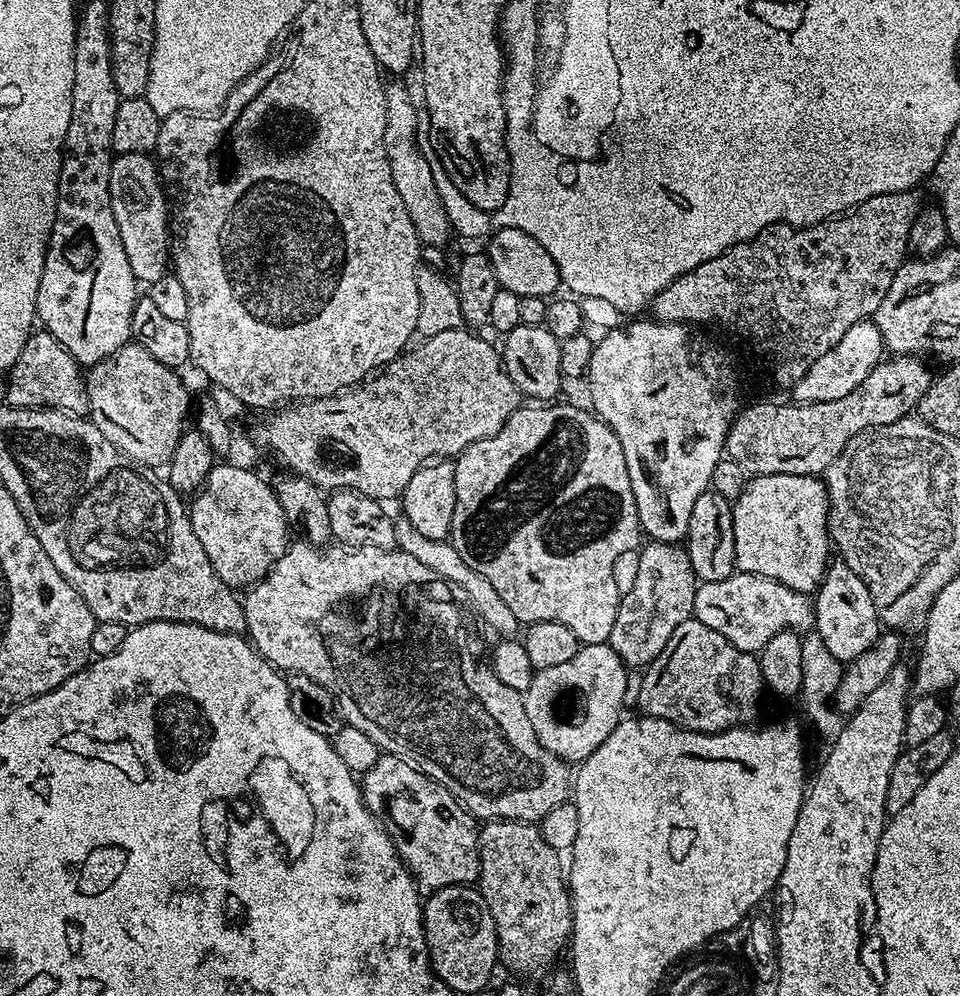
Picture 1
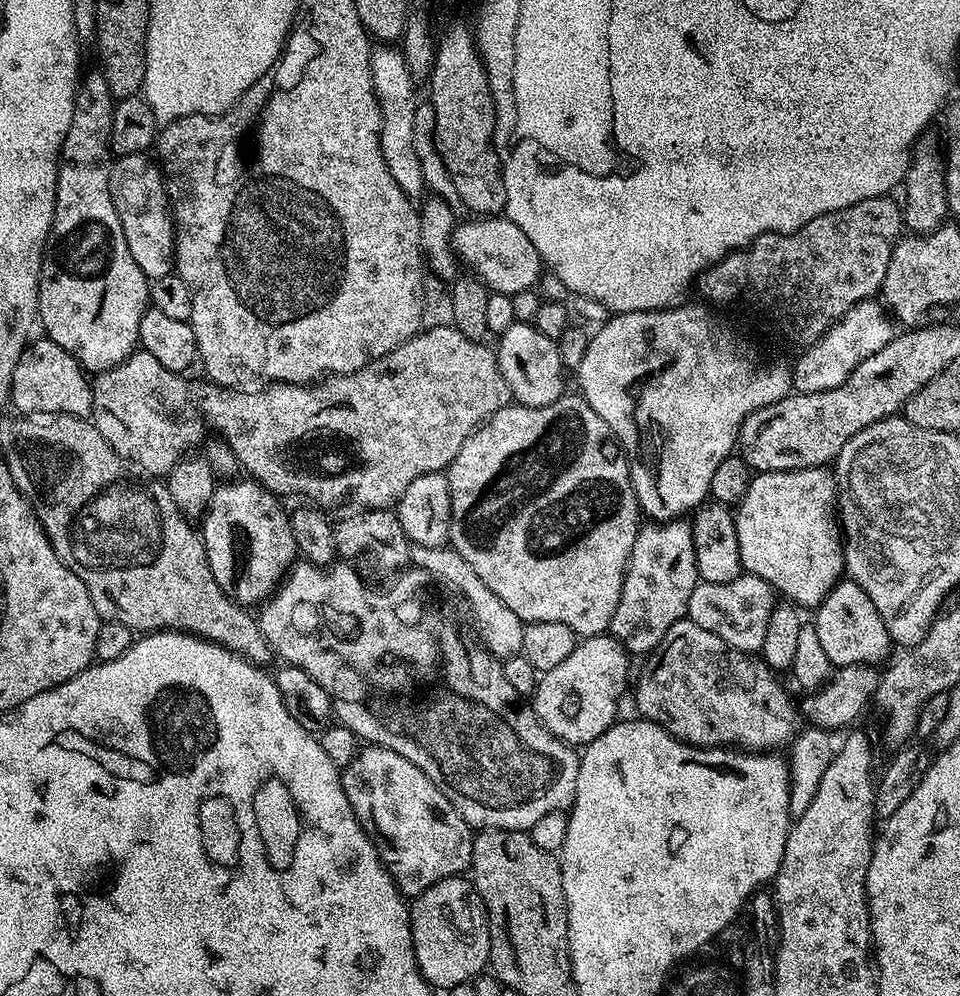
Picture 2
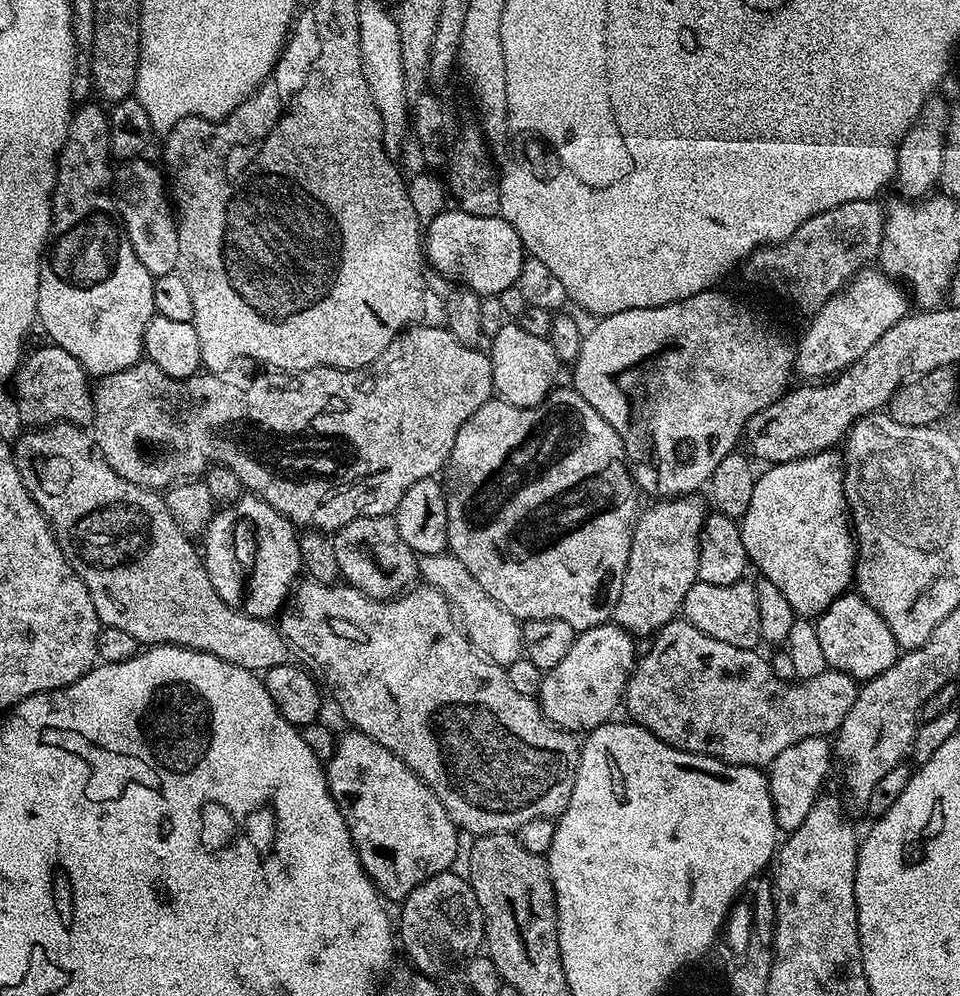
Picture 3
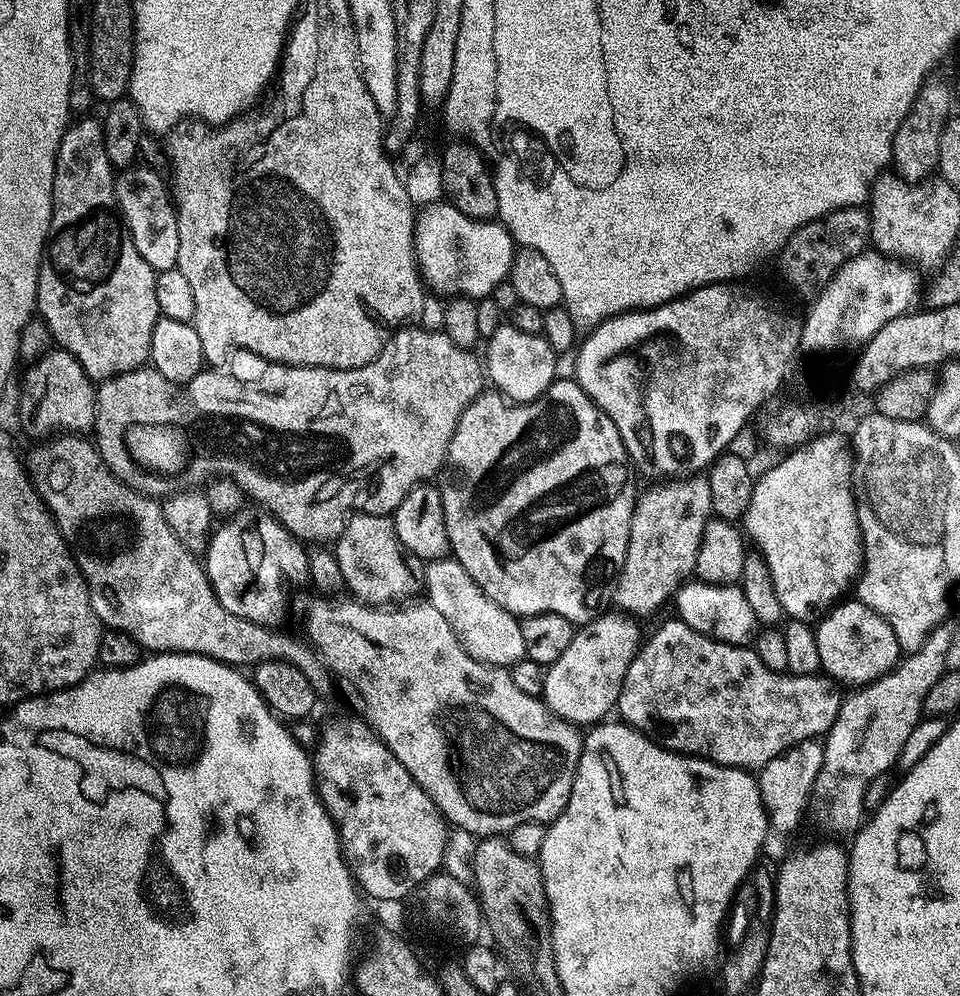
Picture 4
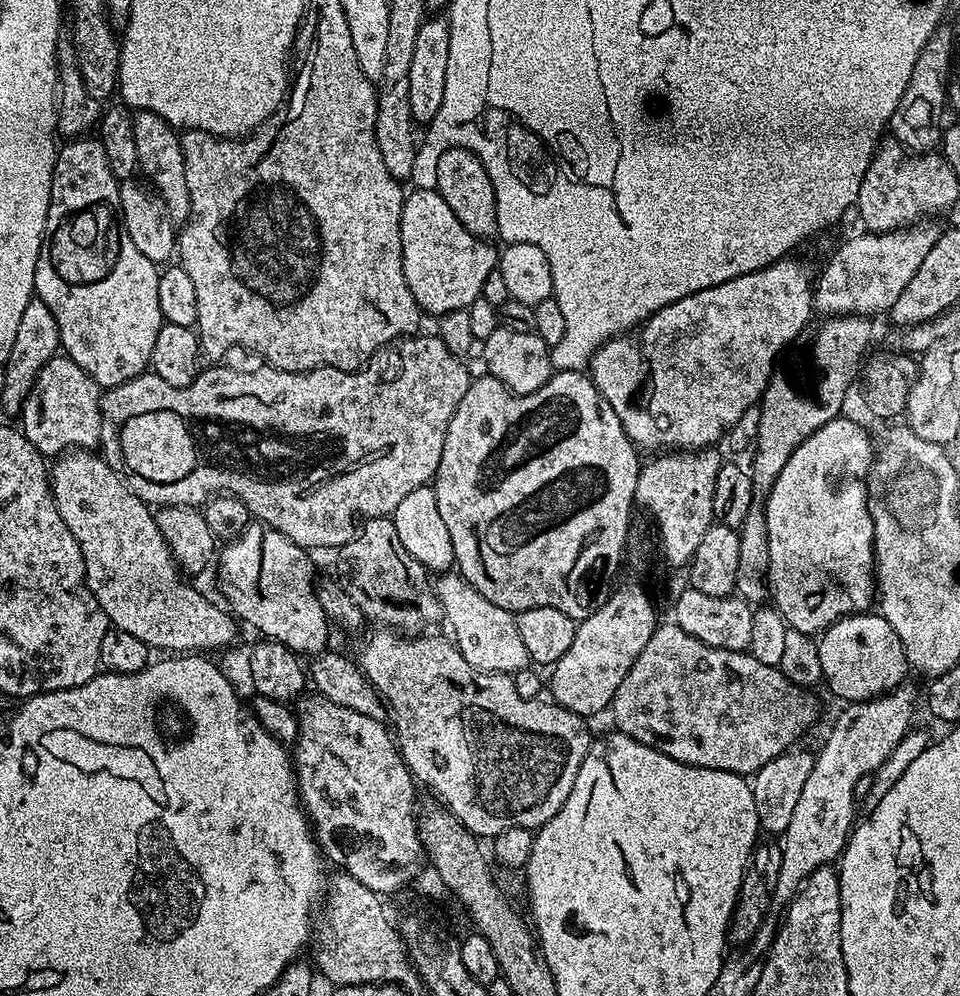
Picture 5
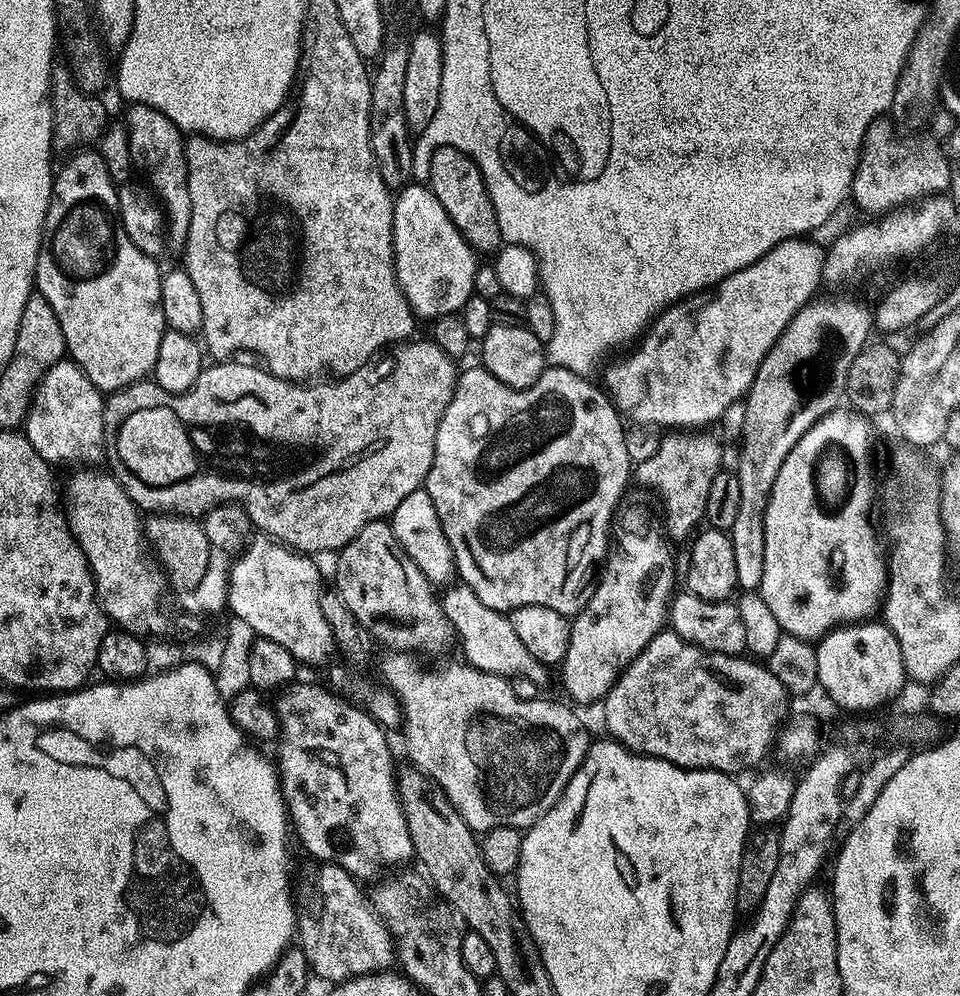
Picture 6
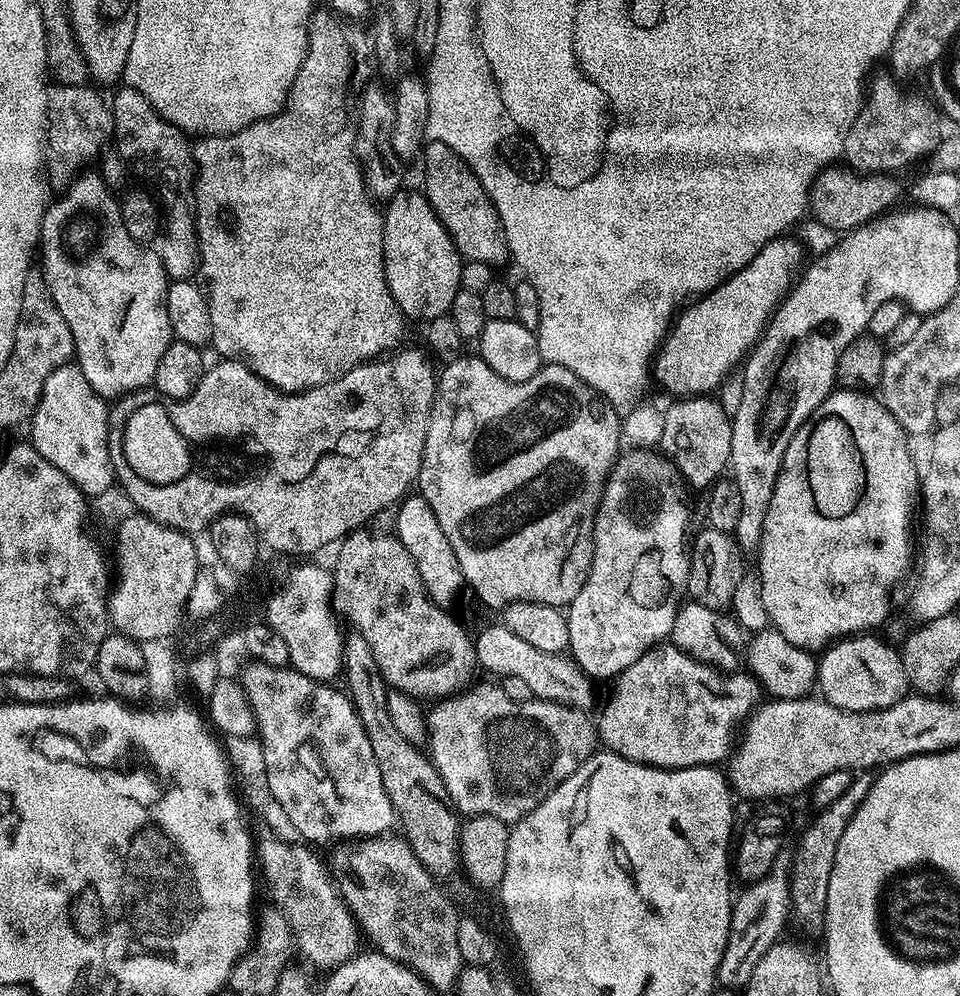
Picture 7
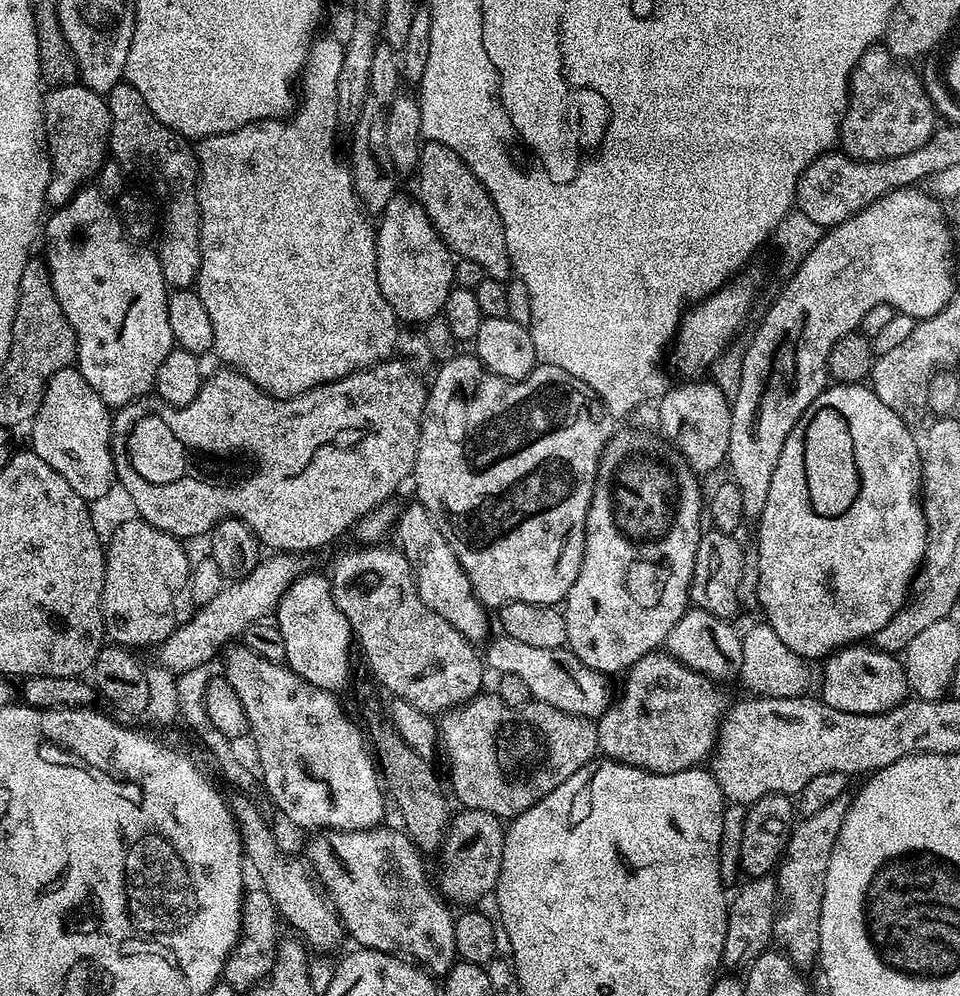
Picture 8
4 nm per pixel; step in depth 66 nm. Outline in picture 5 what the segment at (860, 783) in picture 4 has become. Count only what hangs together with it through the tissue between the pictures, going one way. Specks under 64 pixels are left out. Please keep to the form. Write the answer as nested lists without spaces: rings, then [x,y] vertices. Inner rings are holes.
[[[901,686],[883,696],[875,696],[873,700],[849,703],[845,707],[848,709],[833,722],[820,752],[815,753],[813,769],[803,783],[790,824],[779,841],[782,866],[778,870],[774,893],[777,905],[787,905],[810,873],[831,865],[841,855],[857,819],[856,783],[863,776],[868,778],[875,774],[886,758],[890,758],[894,746],[898,746],[913,727],[912,703],[915,700],[916,696],[908,686]]]

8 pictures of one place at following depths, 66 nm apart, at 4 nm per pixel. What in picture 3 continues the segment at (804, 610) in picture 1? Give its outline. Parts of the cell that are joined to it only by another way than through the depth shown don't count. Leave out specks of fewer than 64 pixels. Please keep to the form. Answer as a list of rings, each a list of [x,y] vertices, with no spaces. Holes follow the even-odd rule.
[[[697,582],[686,594],[682,609],[683,619],[694,625],[702,634],[730,642],[730,646],[755,649],[762,640],[760,597],[755,583],[741,582],[730,586],[710,586]]]

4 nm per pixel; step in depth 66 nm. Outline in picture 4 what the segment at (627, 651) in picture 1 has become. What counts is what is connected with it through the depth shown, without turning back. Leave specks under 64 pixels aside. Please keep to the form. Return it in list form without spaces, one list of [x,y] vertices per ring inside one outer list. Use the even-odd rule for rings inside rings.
[[[688,474],[667,482],[639,493],[630,522],[626,558],[614,580],[615,607],[638,618],[658,611],[667,600],[669,603],[681,584],[695,573],[698,546],[702,546],[702,534],[712,516],[707,475]]]

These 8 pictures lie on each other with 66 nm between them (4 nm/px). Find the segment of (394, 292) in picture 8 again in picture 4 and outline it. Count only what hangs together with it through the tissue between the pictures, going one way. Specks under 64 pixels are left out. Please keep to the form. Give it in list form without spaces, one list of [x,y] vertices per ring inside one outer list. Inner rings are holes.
[[[447,202],[425,204],[417,211],[412,249],[416,252],[420,278],[433,293],[444,298],[467,298],[477,302],[491,297],[495,287],[509,279],[514,257],[514,241],[503,224],[492,220],[475,220]]]

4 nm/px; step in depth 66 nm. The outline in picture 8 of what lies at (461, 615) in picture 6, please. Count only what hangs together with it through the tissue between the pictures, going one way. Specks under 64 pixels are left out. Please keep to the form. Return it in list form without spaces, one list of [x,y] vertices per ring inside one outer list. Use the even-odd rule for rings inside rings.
[[[503,634],[487,641],[488,656],[486,652],[486,664],[492,668],[496,674],[518,674],[522,682],[526,682],[526,690],[530,690],[532,700],[541,704],[549,704],[563,712],[569,712],[575,716],[586,716],[589,718],[599,718],[608,705],[614,699],[614,688],[608,685],[609,677],[603,672],[595,672],[593,668],[587,668],[570,650],[541,650],[539,646],[525,646],[523,642],[514,642],[514,638]]]

